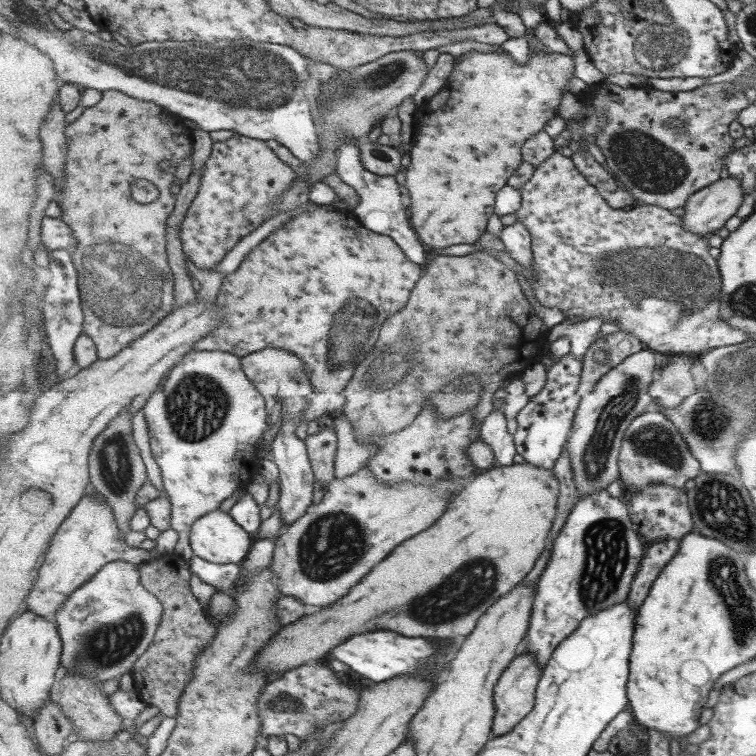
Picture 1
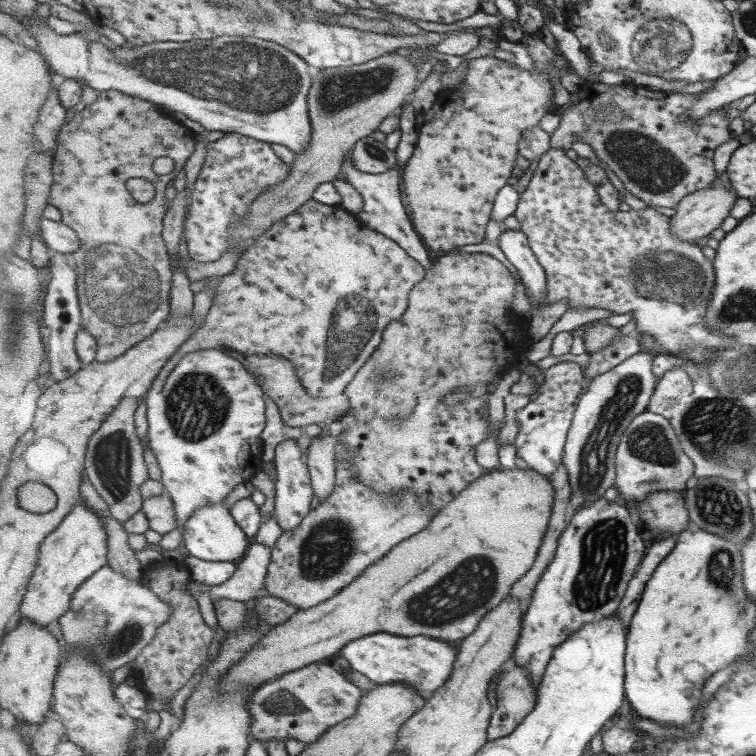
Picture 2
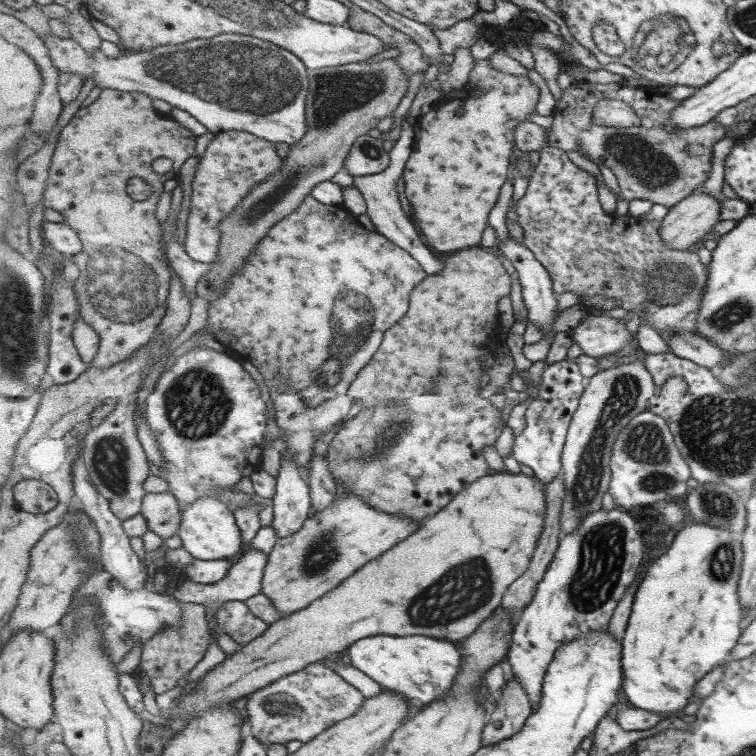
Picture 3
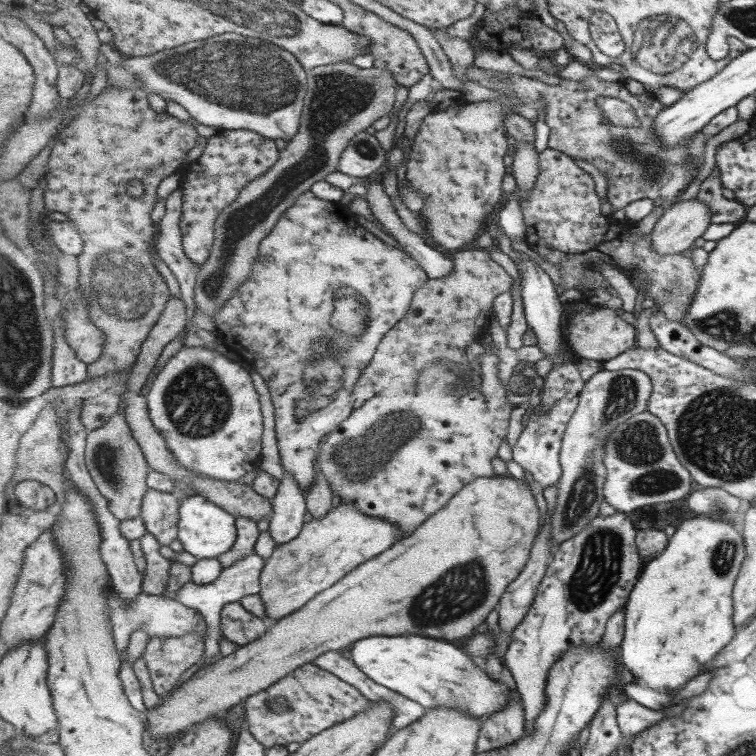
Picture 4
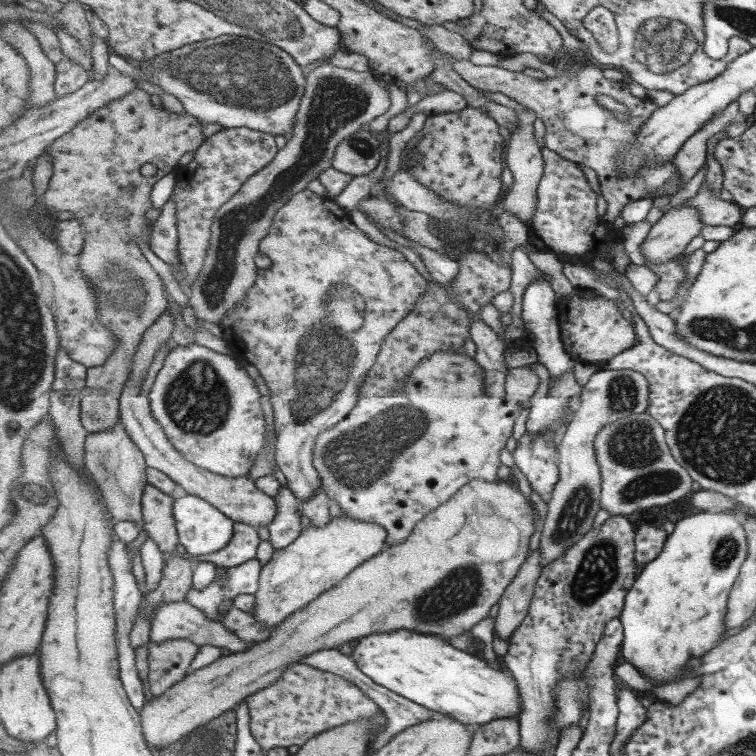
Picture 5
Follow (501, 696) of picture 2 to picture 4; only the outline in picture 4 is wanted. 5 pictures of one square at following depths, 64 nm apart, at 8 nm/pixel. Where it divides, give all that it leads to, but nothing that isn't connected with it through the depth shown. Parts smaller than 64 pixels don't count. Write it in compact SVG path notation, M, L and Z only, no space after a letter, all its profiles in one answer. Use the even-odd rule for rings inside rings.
M515 687L508 705L483 721L476 752L486 753L516 744L526 733L525 715L522 694Z

